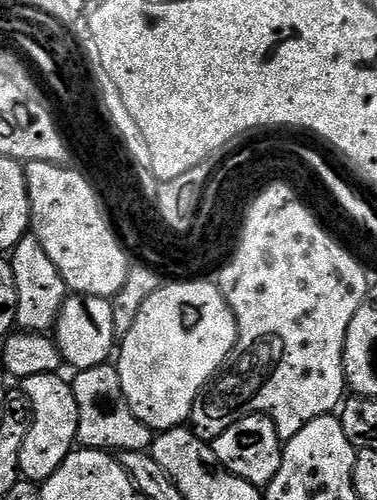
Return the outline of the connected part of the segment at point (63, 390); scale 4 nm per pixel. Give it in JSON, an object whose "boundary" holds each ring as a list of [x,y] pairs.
{"boundary":[[[59,373],[29,375],[22,378],[23,394],[31,404],[31,426],[21,447],[21,477],[25,481],[42,483],[50,479],[65,463],[77,445],[77,399],[71,381]]]}

